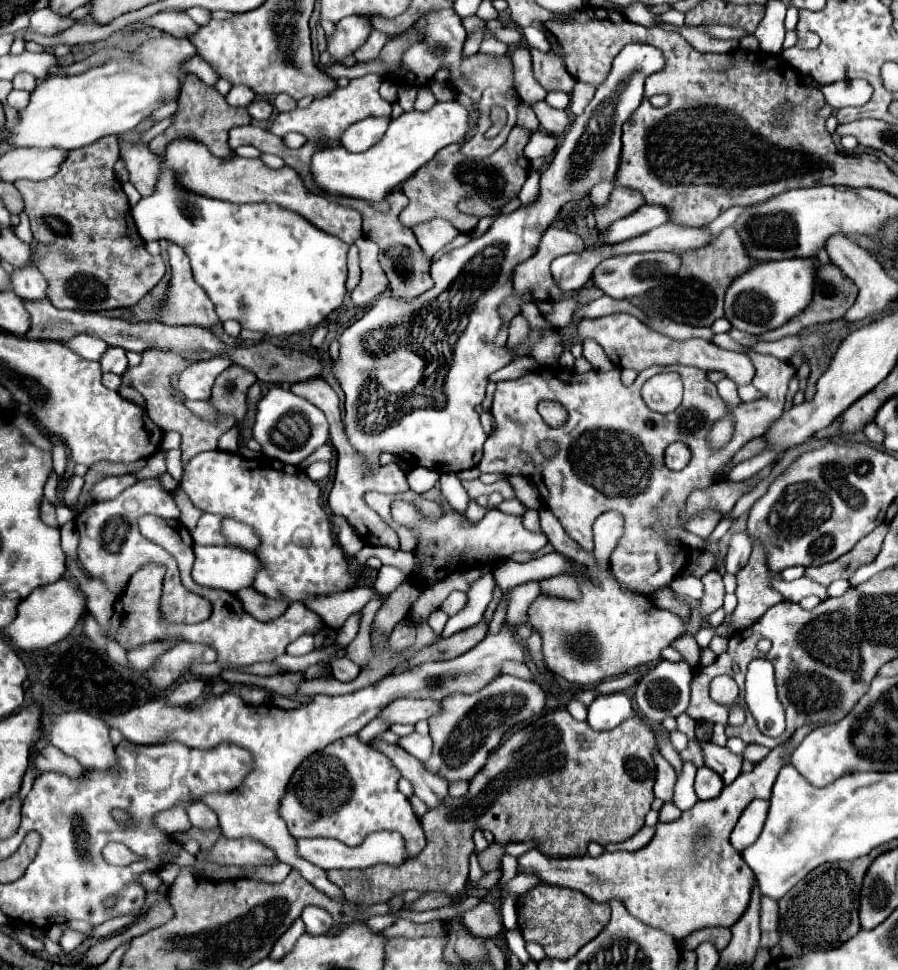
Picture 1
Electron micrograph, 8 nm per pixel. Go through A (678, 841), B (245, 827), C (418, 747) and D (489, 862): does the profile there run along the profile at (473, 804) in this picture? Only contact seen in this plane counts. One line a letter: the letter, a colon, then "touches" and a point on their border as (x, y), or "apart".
A: touches (559, 856)
B: touches (336, 885)
C: apart
D: touches (500, 842)

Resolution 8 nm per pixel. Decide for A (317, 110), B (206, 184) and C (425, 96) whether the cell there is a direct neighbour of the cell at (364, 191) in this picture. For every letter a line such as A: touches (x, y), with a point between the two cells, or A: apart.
A: touches (331, 145)
B: touches (329, 196)
C: touches (427, 109)

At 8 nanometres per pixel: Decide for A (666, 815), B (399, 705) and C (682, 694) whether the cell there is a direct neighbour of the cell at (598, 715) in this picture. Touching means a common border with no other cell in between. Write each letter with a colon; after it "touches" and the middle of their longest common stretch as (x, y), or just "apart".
A: apart
B: apart
C: touches (634, 705)

